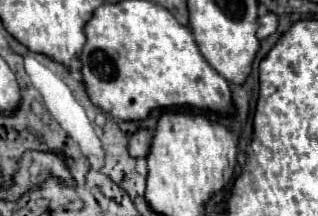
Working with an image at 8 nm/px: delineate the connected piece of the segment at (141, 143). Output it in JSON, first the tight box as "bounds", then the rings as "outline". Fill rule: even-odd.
{"bounds":[128,129,152,159],"outline":[[[140,129],[140,131],[136,131],[136,133],[130,137],[130,147],[128,147],[128,151],[130,151],[130,155],[132,155],[134,159],[148,157],[150,145],[152,145],[152,135],[150,135],[148,131]]]}

